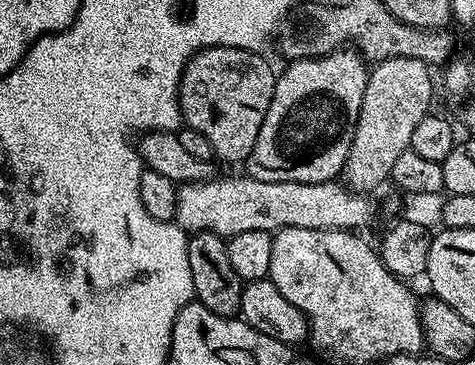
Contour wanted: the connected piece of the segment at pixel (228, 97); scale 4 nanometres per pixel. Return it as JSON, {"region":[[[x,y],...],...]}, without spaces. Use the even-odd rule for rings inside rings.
{"region":[[[215,46],[196,53],[182,72],[180,116],[183,125],[194,132],[202,132],[221,163],[247,163],[258,140],[258,128],[262,128],[262,120],[266,120],[266,108],[270,108],[278,77],[264,56],[254,50]]]}

